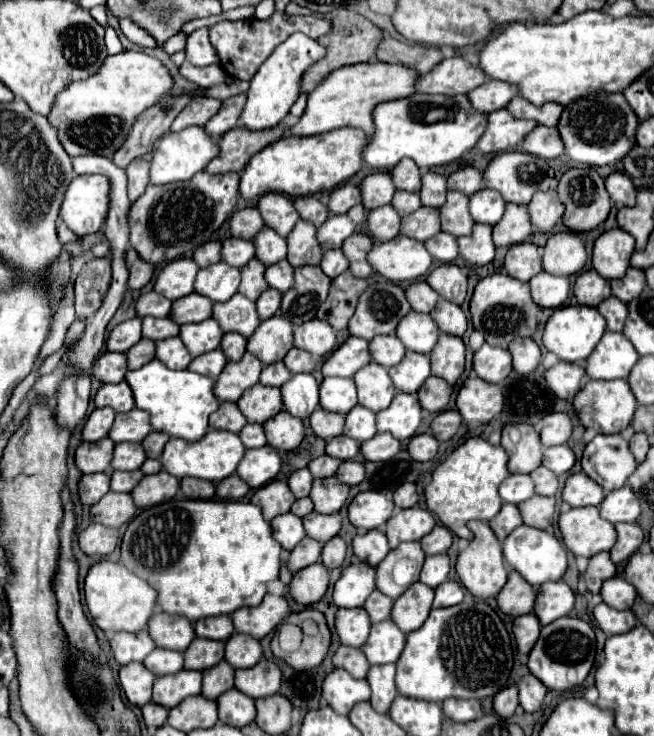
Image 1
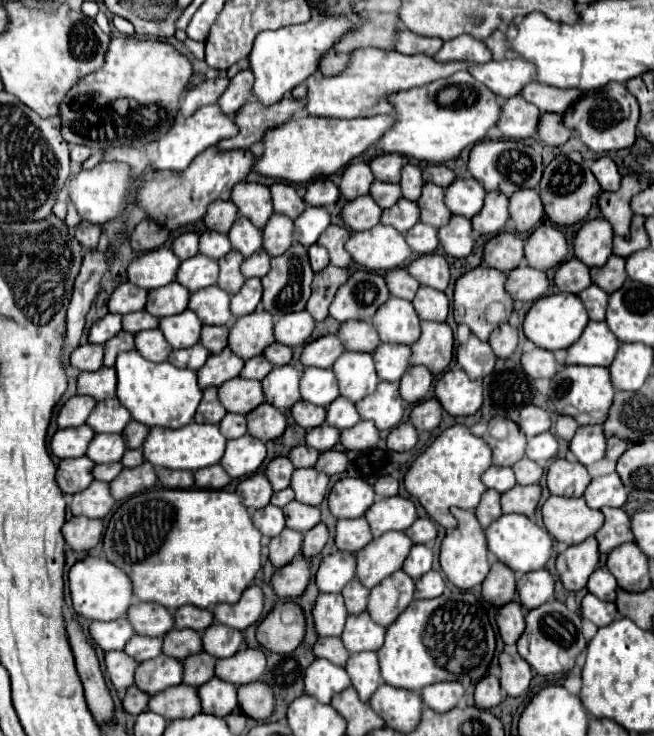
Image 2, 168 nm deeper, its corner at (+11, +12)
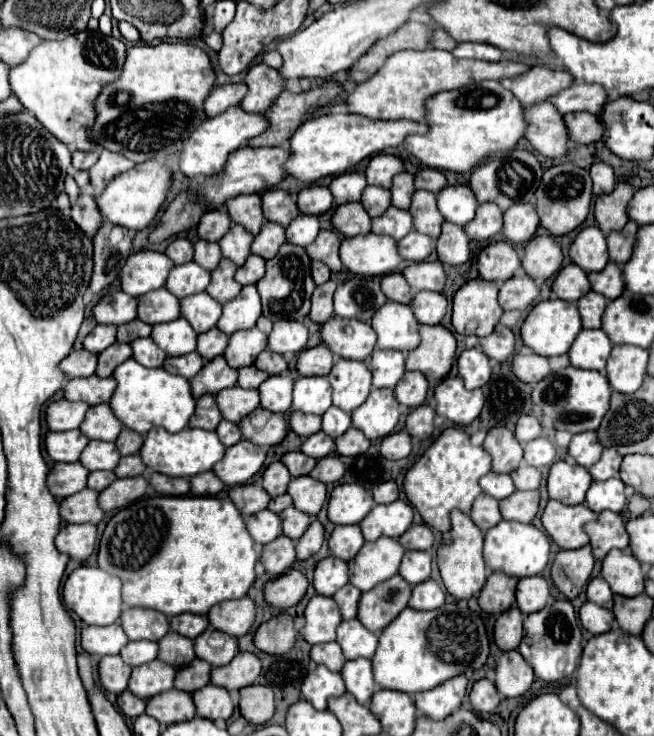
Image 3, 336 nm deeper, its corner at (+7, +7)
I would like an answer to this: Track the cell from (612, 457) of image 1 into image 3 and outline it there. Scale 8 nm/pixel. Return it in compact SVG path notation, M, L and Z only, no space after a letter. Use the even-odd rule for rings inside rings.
M588 431L588 433L578 433L578 435L572 437L570 447L568 447L568 453L572 455L572 459L578 465L590 467L590 465L594 465L600 459L602 449L604 447L598 443L596 433L594 431Z

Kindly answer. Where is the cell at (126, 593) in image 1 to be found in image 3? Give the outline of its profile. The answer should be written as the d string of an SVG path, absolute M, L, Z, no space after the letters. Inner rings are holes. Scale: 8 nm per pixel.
M78 567L74 569L66 581L64 581L64 589L62 589L62 597L64 603L70 611L74 611L86 625L112 625L120 619L122 613L122 597L120 597L120 589L122 589L122 581L114 575L110 575L108 571L100 569L100 567Z

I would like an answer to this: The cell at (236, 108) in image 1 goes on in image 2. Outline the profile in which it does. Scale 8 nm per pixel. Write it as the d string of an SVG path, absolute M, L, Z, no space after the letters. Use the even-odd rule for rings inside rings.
M242 70L240 74L236 74L230 80L228 88L220 96L220 100L218 100L220 110L224 114L236 114L238 108L248 100L250 88L252 88L252 72L250 70Z

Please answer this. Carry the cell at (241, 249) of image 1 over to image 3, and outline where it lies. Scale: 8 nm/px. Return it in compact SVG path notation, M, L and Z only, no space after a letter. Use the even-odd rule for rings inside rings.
M198 241L198 243L194 243L194 261L200 267L212 271L212 269L216 269L216 265L218 265L220 259L222 259L222 253L220 253L218 243L210 243L210 241Z

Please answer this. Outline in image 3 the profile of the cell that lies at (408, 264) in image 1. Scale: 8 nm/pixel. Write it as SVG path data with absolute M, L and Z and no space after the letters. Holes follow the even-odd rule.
M376 233L344 239L340 245L340 259L350 273L362 277L388 275L402 263L396 241L392 237Z

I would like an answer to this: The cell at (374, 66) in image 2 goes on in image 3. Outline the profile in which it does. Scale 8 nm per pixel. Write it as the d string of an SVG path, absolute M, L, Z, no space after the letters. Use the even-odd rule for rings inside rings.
M424 49L424 51L398 51L384 67L368 81L360 83L356 91L346 99L348 111L358 113L370 119L410 119L410 121L424 121L424 101L432 93L448 91L448 89L460 89L464 85L470 85L472 81L484 81L484 79L504 79L504 77L516 77L524 71L528 71L530 65L520 61L468 61L468 59L456 59L450 51L442 49Z

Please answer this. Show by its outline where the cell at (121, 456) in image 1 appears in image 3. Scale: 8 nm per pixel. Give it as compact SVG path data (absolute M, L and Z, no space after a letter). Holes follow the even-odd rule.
M90 441L84 449L84 453L80 455L80 463L90 471L114 469L118 461L120 461L120 453L118 453L116 445L106 443L106 441Z

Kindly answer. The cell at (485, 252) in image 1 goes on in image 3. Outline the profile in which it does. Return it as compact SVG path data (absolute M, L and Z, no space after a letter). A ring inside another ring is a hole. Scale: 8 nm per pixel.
M442 223L442 235L438 237L436 251L438 259L448 265L462 265L470 259L470 247L468 237L462 227L454 223Z

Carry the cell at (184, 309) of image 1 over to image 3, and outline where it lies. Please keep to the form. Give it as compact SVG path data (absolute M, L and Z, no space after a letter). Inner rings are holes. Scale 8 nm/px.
M166 287L156 289L152 293L144 293L144 297L138 297L136 313L138 319L148 325L174 321L180 317L180 301Z

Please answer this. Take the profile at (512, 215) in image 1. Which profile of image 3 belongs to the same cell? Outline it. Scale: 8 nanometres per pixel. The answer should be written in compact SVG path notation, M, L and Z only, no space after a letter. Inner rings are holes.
M482 203L476 209L476 217L464 225L464 231L474 241L486 241L502 231L502 211L494 203Z

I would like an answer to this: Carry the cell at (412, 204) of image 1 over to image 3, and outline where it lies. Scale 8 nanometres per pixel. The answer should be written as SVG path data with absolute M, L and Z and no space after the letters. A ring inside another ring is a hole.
M366 187L360 203L364 205L364 209L368 209L370 217L378 217L390 207L390 191L380 187Z

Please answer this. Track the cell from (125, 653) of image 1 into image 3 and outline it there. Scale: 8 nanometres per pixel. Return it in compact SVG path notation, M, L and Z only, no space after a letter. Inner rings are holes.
M112 623L108 627L82 629L82 649L92 657L118 655L126 643L128 643L128 637L122 631L120 623Z

